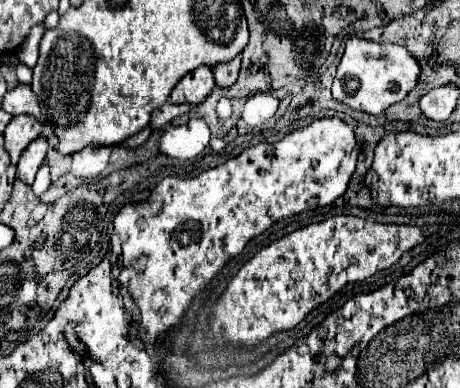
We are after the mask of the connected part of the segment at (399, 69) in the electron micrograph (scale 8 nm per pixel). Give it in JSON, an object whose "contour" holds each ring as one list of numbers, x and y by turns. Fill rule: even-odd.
{"contour":[[353,36,347,40,343,58,337,66,333,80,333,98,351,106,353,110,379,116,391,104,401,102,407,92,417,84,421,66,411,52,397,44,375,44,365,38]]}

